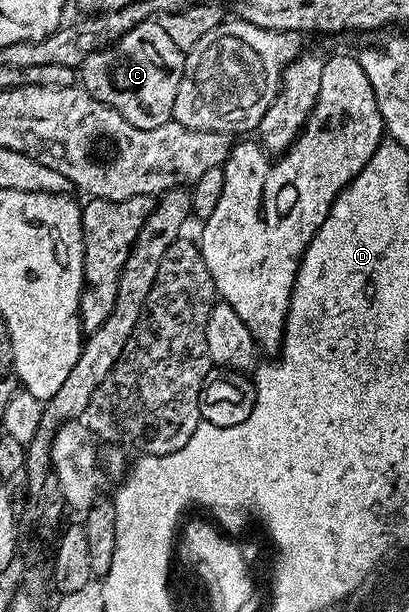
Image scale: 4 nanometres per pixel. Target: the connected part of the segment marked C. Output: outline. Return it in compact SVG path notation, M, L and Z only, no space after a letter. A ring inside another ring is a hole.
M148 19L137 23L137 27L133 27L125 35L121 35L118 41L112 41L110 45L104 45L102 49L98 49L96 53L89 54L81 66L81 85L87 90L89 95L93 95L93 99L97 99L101 103L105 103L113 111L117 111L129 123L133 123L133 127L138 129L152 129L153 127L161 127L167 121L172 120L171 112L173 111L173 99L177 99L177 87L181 87L181 79L183 78L183 58L184 50L177 47L177 43L173 43L173 39L169 39L169 35L165 35L165 27L162 23L155 19Z

